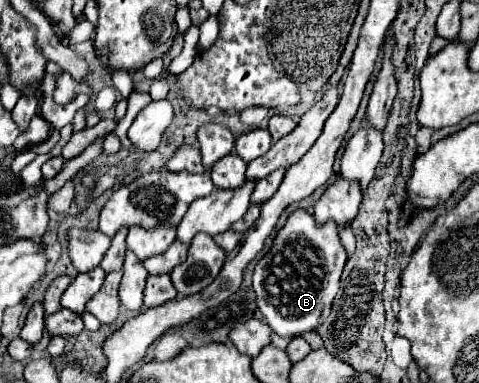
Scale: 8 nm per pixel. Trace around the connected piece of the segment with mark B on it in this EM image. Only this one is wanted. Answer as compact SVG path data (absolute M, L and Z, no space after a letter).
M296 209L278 231L272 249L254 269L252 287L256 291L256 303L270 329L280 337L298 337L324 323L332 311L344 263L346 253L334 223L316 227L312 215Z

